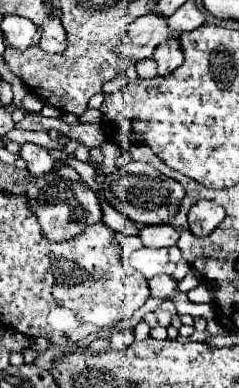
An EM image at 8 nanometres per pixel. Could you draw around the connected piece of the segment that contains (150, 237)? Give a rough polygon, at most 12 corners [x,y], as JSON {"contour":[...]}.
{"contour":[[169,224],[143,226],[139,238],[147,248],[177,244]]}

